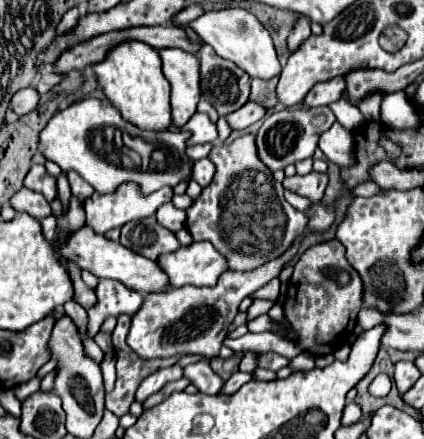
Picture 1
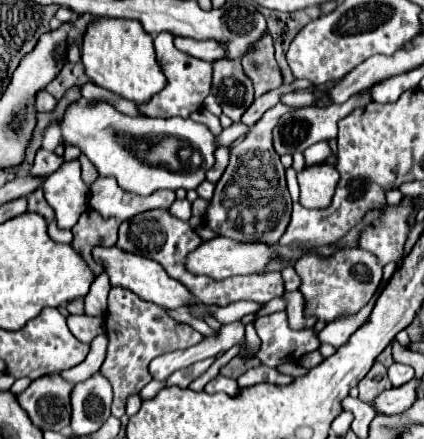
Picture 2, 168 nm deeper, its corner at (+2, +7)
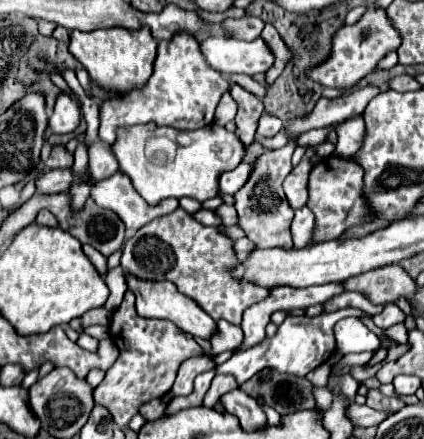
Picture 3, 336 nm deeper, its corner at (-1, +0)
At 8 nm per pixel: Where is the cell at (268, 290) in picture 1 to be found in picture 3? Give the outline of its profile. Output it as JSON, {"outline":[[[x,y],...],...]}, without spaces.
{"outline":[[[178,207],[176,211],[172,211],[166,217],[154,219],[150,225],[144,225],[142,229],[138,229],[134,237],[126,239],[124,249],[122,249],[122,259],[120,259],[120,265],[126,273],[130,273],[138,279],[144,279],[144,281],[172,281],[180,293],[194,299],[214,321],[226,319],[232,325],[240,325],[244,309],[262,301],[268,291],[266,287],[260,287],[256,283],[248,283],[244,279],[234,279],[232,271],[240,263],[242,261],[238,259],[238,255],[234,251],[234,241],[228,235],[224,235],[218,227],[206,227],[206,225],[198,223],[182,207]]]}

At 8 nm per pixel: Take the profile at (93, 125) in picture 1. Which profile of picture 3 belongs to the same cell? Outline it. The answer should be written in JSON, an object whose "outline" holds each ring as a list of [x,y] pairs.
{"outline":[[[220,125],[184,131],[184,145],[178,143],[178,135],[180,131],[168,127],[128,127],[126,131],[118,131],[118,141],[112,145],[120,171],[130,175],[136,191],[150,205],[166,197],[192,197],[200,203],[216,197],[220,193],[220,175],[236,169],[246,153],[238,135]]]}

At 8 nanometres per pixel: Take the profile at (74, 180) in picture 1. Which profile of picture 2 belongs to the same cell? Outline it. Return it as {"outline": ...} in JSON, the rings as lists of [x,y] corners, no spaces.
{"outline":[[[81,154],[79,156],[79,164],[81,164],[81,178],[83,178],[83,182],[87,184],[87,186],[91,186],[95,180],[97,180],[97,172],[95,172],[95,168],[91,168],[91,162]]]}

